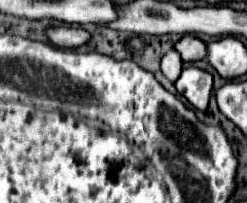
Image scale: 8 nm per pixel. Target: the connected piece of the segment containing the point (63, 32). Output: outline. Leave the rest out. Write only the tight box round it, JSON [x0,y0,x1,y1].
[47,27,91,49]

